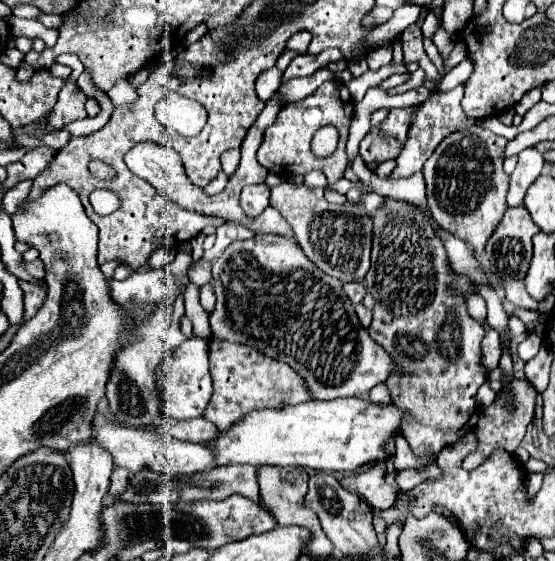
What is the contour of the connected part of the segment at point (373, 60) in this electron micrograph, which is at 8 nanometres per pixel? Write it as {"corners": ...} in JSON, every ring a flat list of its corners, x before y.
{"corners":[[380,47,366,55,370,70,376,71,380,67,389,64,393,58,393,47]]}

